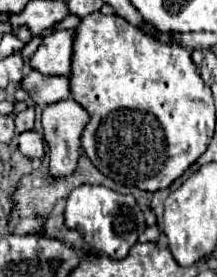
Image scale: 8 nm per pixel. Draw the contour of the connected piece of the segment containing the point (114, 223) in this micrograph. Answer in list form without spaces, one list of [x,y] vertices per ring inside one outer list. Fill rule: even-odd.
[[[85,184],[75,188],[67,198],[65,226],[69,230],[77,230],[87,240],[95,238],[95,250],[99,250],[101,254],[113,260],[123,260],[137,238],[145,232],[145,218],[133,196],[113,192],[105,186]]]

